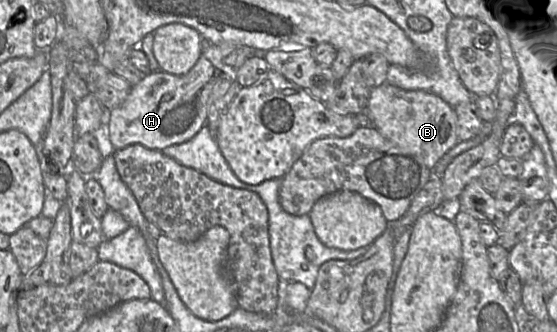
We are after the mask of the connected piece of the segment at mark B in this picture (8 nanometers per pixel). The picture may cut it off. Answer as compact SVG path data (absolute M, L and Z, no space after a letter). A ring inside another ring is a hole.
M384 82L371 90L367 114L382 136L421 159L430 169L460 141L454 108L430 92L404 90Z

